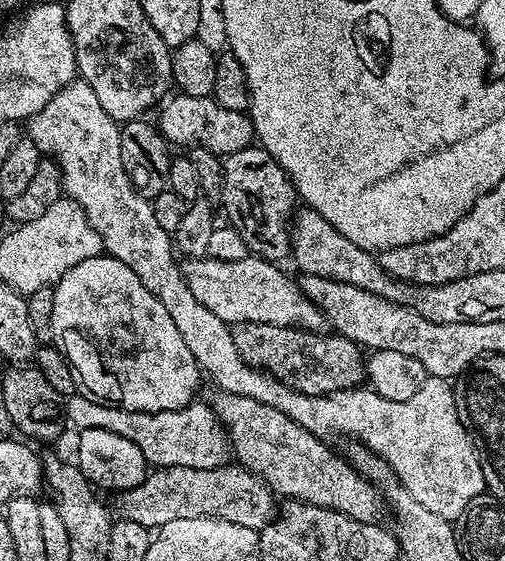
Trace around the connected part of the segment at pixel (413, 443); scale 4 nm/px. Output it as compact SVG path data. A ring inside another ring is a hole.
M83 78L70 81L58 94L54 94L54 98L50 98L50 102L46 102L42 110L38 110L38 114L29 116L26 121L27 139L33 140L41 154L55 160L60 167L64 183L63 195L82 206L90 226L94 226L94 230L98 230L104 240L104 252L118 258L118 262L130 266L130 270L134 270L134 274L142 278L142 286L146 286L146 290L150 290L150 294L154 294L154 298L158 298L162 306L166 306L174 326L178 326L178 334L182 334L190 354L194 354L197 364L200 365L201 373L206 374L207 379L209 376L214 380L217 389L223 392L242 394L242 398L254 398L254 402L262 402L266 406L274 406L274 410L282 410L282 414L298 422L298 426L310 430L310 434L328 438L331 432L345 432L348 436L357 436L364 440L363 447L381 456L390 465L397 480L406 486L406 490L410 490L410 494L414 494L417 502L422 502L422 506L426 506L426 510L431 510L433 514L452 520L452 496L463 494L464 476L482 477L480 453L467 426L458 418L453 385L446 380L429 378L411 398L406 398L406 402L390 402L364 386L348 388L345 392L331 392L329 396L311 396L295 392L267 372L251 368L242 358L242 354L238 354L238 346L234 346L230 325L218 318L218 314L210 314L210 310L206 310L206 306L202 306L198 298L194 298L194 294L190 292L190 286L174 251L173 237L162 230L162 226L158 226L151 203L134 190L122 162L120 129L121 125L112 120L106 110L102 110L94 90L90 90Z

